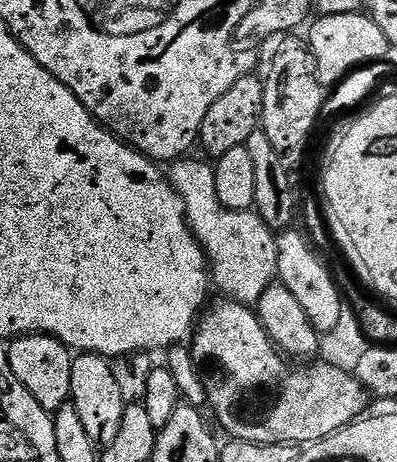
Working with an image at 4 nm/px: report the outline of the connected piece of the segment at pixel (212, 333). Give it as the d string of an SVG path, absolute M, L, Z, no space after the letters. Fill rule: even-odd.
M222 302L207 308L190 348L204 377L207 406L232 439L311 445L350 426L367 412L370 394L353 372L323 361L293 365L272 342L251 306Z

